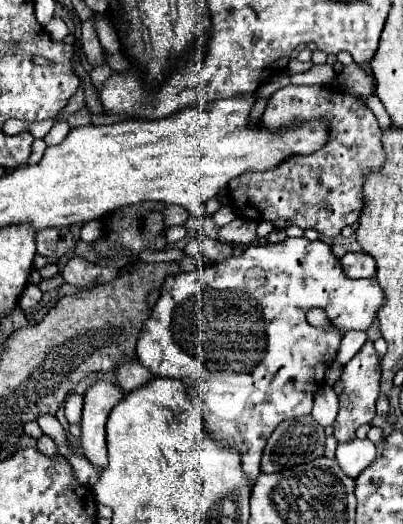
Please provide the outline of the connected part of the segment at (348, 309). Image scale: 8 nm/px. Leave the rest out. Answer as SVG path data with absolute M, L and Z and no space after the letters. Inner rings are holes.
M285 238L279 244L249 244L245 248L245 252L241 256L231 256L223 262L215 262L203 270L193 270L193 272L179 272L175 276L169 276L165 280L165 284L161 286L161 296L151 312L151 316L145 320L143 330L139 334L137 340L137 358L143 362L145 368L149 368L149 372L153 376L173 376L173 378L185 378L185 382L189 386L193 386L193 392L201 396L201 400L207 406L207 426L211 430L211 434L215 434L217 438L223 438L227 442L235 442L241 450L241 458L243 458L243 470L247 472L247 476L253 480L255 476L259 476L259 458L263 454L263 448L267 444L267 438L271 436L271 432L275 430L275 426L287 418L295 418L301 414L309 414L313 408L313 394L315 390L325 382L325 370L335 362L335 356L339 352L339 344L345 332L349 330L369 330L369 326L375 322L377 312L381 310L385 298L383 298L383 290L379 286L379 282L373 280L351 280L343 268L339 258L331 252L331 246L321 242L321 240L307 240L307 238ZM311 308L321 308L327 314L329 320L329 328L315 328L307 322L305 314Z

